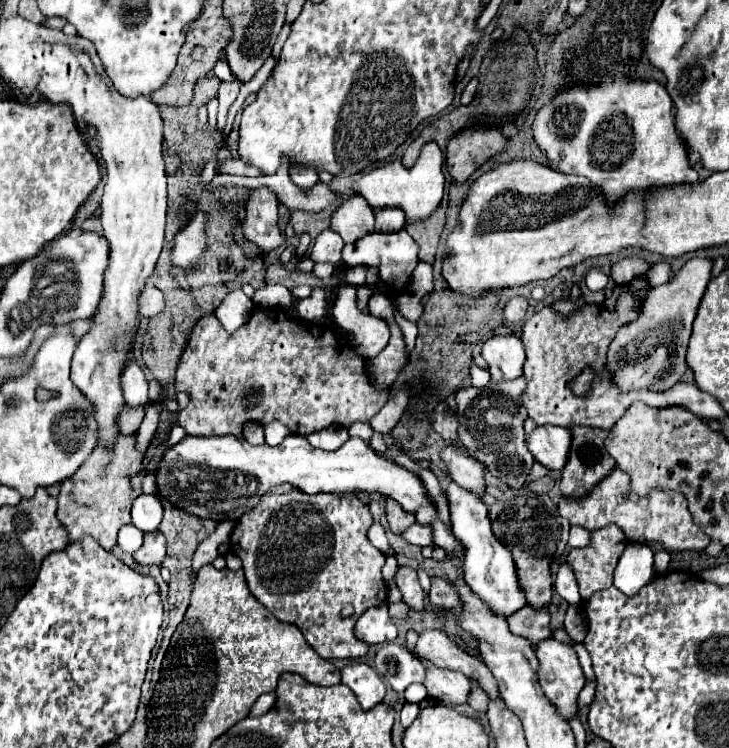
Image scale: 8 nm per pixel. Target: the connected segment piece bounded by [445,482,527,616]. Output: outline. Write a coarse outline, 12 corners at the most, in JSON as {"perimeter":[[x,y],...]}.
{"perimeter":[[447,486],[465,582],[497,614],[527,604],[487,506]]}

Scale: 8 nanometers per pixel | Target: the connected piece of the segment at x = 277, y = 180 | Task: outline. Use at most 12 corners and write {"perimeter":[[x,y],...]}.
{"perimeter":[[289,164],[263,176],[281,204],[320,212],[341,196],[323,182],[309,190],[289,178]]}

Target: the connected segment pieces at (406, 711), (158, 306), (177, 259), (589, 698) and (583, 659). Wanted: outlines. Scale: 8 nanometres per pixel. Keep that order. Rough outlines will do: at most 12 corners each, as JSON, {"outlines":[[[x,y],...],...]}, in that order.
{"outlines":[[[407,702],[401,710],[401,726],[417,718],[419,706]],[[145,286],[139,296],[139,316],[163,310],[163,292]],[[197,214],[175,236],[171,258],[197,264],[205,250],[205,216]],[[587,682],[581,690],[579,708],[589,706],[595,696],[595,684]],[[573,646],[585,678],[595,682],[589,652],[583,646]]]}

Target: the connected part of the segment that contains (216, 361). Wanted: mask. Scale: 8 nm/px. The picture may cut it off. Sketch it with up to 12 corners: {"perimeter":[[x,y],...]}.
{"perimeter":[[203,316],[175,390],[187,434],[299,436],[387,402],[343,334]]}

